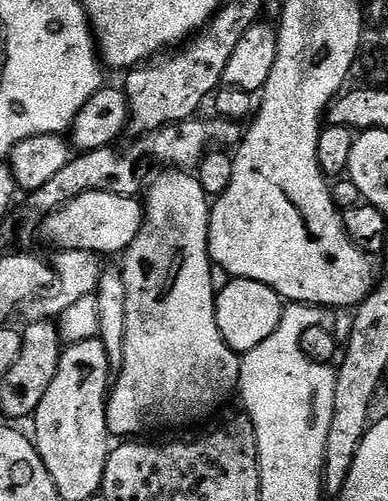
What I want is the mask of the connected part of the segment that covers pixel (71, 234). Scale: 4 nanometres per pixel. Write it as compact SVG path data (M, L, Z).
M84 192L57 208L40 221L41 232L57 250L87 250L98 254L124 253L135 240L143 223L143 204L140 199L119 194Z

